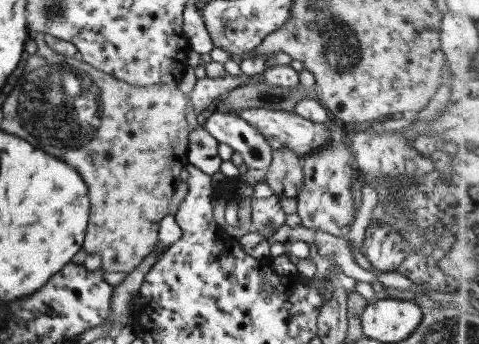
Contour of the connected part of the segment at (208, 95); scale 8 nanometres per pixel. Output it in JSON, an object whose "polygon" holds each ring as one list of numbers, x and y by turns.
{"polygon":[[241,72,240,76,225,74,220,78,208,78,204,76,200,80,197,80,194,88,190,90,190,104,192,104,194,116,197,117,200,111,206,109,212,100,220,99,230,90,244,85,248,79,249,76]]}

